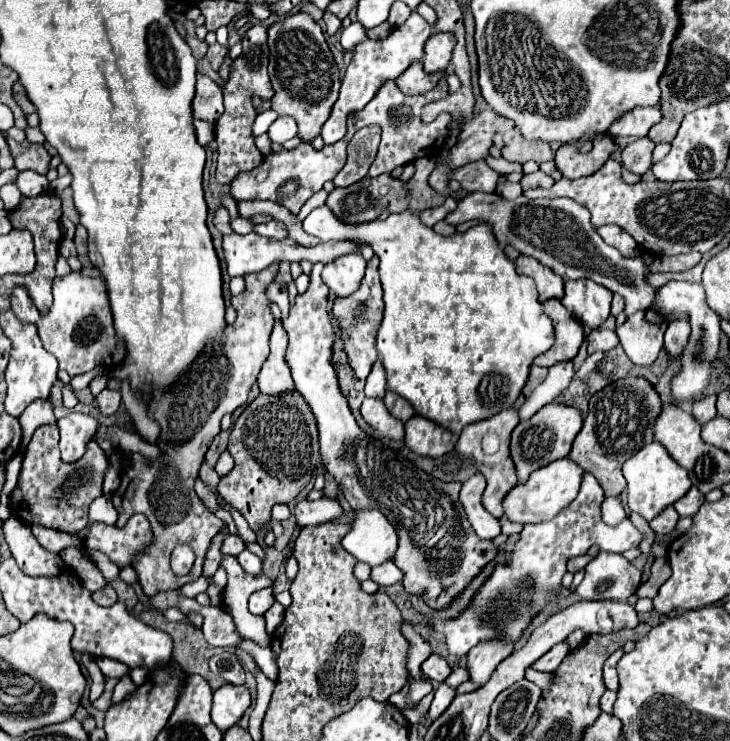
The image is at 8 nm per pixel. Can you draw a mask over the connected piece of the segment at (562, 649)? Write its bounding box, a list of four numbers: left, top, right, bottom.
[532,642,569,672]

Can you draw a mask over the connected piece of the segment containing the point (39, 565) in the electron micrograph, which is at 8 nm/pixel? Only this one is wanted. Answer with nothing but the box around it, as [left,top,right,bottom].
[3,516,67,576]

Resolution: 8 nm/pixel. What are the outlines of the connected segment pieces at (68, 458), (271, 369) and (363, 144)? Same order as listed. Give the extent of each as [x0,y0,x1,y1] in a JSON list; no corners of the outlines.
[[57,412,97,462],[257,320,295,396],[333,126,379,188]]

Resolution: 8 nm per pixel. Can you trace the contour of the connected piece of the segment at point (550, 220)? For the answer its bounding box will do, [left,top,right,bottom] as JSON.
[447,192,655,316]

